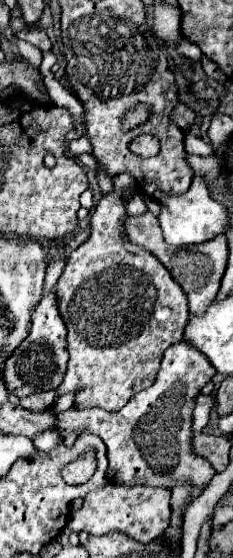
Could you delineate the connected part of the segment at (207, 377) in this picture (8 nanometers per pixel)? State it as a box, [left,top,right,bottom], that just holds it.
[57,339,215,499]

